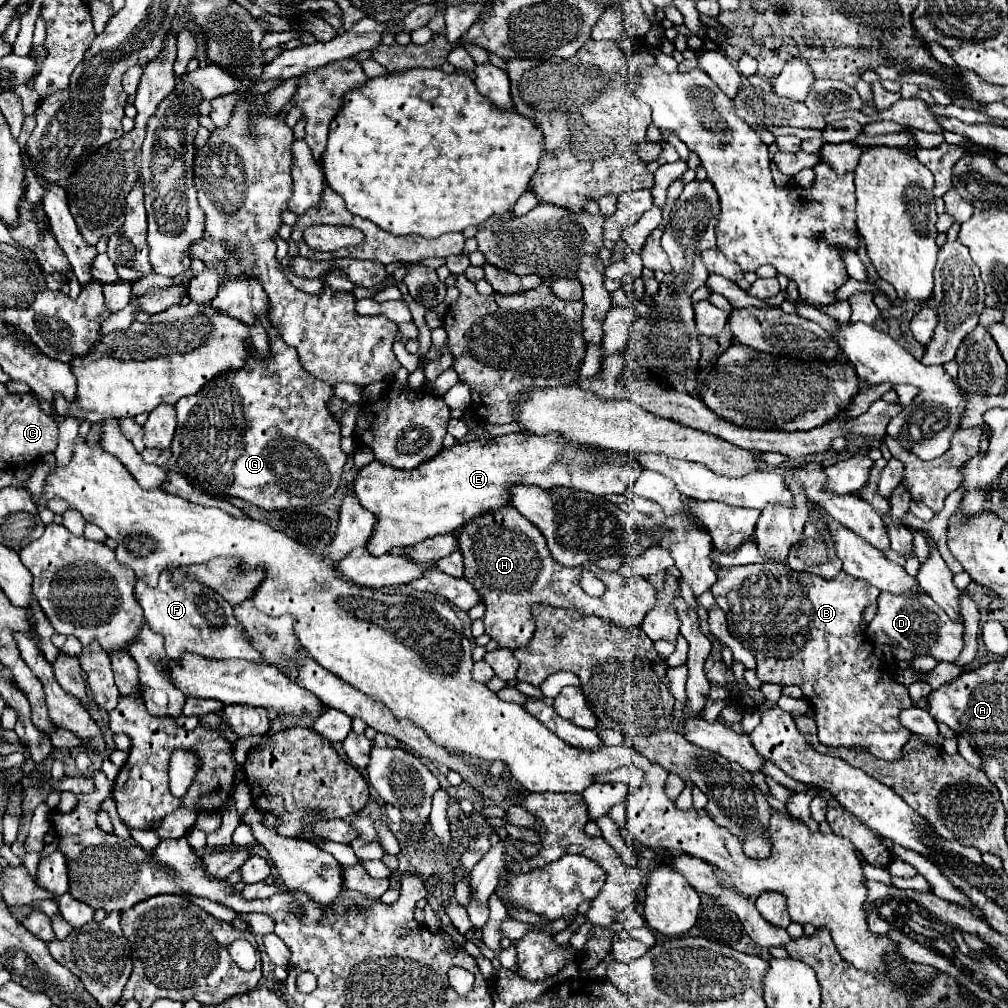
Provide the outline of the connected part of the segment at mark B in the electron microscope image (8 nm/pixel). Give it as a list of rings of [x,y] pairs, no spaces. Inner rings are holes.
[[[747,564],[747,566],[729,566],[729,568],[719,568],[717,570],[717,582],[711,588],[717,604],[725,610],[727,614],[727,624],[729,624],[729,634],[733,634],[733,638],[737,638],[757,660],[757,678],[761,682],[775,682],[781,686],[789,686],[789,684],[797,684],[805,698],[809,698],[809,706],[815,712],[815,722],[819,726],[819,742],[825,746],[863,746],[867,748],[873,756],[877,758],[885,758],[889,762],[893,762],[893,758],[901,758],[901,748],[903,744],[911,738],[911,732],[907,728],[901,726],[899,722],[899,712],[901,708],[911,708],[911,700],[907,696],[907,688],[901,686],[899,682],[895,682],[887,670],[885,670],[885,662],[877,656],[873,656],[873,644],[869,638],[863,636],[863,632],[859,632],[859,622],[863,618],[863,610],[869,604],[877,602],[879,590],[873,590],[873,586],[869,586],[867,582],[861,582],[857,578],[849,578],[849,574],[839,572],[833,580],[823,580],[821,576],[815,574],[807,574],[807,572],[795,572],[791,568],[787,568],[785,564]]]

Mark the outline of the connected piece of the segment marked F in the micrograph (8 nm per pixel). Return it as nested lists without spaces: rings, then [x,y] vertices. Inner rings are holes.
[[[165,568],[159,576],[159,584],[149,588],[147,582],[137,578],[135,596],[139,606],[143,608],[147,626],[165,638],[165,652],[169,658],[179,658],[181,650],[197,652],[211,658],[245,658],[257,662],[261,656],[257,650],[241,638],[241,630],[237,630],[237,622],[233,622],[233,606],[221,598],[215,590],[201,586],[191,576],[185,578],[179,586],[171,582],[171,568]],[[203,610],[203,612],[201,612]]]

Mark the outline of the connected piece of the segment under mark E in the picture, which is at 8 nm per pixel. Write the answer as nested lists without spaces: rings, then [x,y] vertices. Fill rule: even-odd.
[[[505,434],[489,442],[475,440],[467,444],[453,444],[451,448],[443,448],[437,458],[431,458],[429,462],[423,462],[413,470],[399,470],[381,464],[379,460],[373,460],[369,466],[363,466],[353,480],[353,492],[357,494],[361,506],[373,512],[377,518],[377,524],[373,528],[373,534],[365,550],[371,556],[383,556],[395,548],[413,546],[437,534],[451,534],[459,530],[465,522],[473,520],[475,516],[509,504],[507,488],[513,484],[535,484],[545,490],[551,490],[555,486],[569,486],[597,496],[627,494],[629,482],[633,482],[633,478],[637,478],[641,470],[637,470],[637,466],[609,466],[609,462],[601,462],[601,454],[603,450],[597,448],[569,446],[569,442],[565,442],[565,438],[561,438],[559,434],[549,434],[549,436]]]

